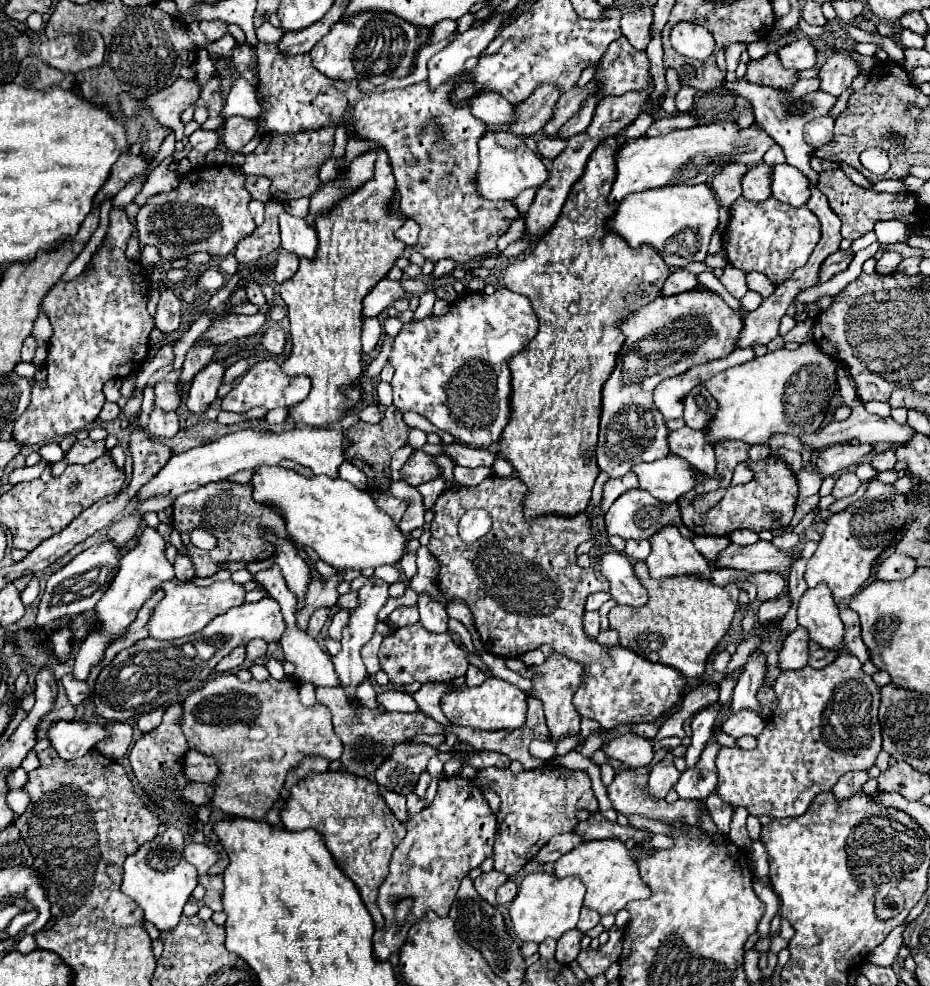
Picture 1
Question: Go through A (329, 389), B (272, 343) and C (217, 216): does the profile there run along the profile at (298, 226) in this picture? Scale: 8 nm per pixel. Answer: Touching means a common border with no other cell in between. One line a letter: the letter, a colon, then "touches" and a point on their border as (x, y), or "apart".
A: touches (317, 244)
B: apart
C: apart

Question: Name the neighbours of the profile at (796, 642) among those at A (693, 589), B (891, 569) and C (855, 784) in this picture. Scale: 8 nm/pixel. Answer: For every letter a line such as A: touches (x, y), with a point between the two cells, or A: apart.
A: apart
B: apart
C: apart

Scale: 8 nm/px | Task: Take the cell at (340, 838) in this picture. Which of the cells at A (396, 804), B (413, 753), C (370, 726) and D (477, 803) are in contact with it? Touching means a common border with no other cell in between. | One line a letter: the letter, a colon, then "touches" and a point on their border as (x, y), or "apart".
A: touches (390, 808)
B: touches (376, 782)
C: touches (355, 774)
D: touches (386, 877)

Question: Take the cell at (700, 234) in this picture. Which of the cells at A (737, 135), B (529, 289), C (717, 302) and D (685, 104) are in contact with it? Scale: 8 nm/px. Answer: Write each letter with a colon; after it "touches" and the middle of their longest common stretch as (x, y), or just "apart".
A: touches (664, 186)
B: touches (628, 242)
C: apart
D: apart

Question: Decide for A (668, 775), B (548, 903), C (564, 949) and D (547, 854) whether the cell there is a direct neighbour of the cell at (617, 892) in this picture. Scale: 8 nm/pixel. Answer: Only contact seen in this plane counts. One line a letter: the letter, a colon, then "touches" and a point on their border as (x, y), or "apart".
A: apart
B: touches (580, 881)
C: apart
D: touches (567, 851)

